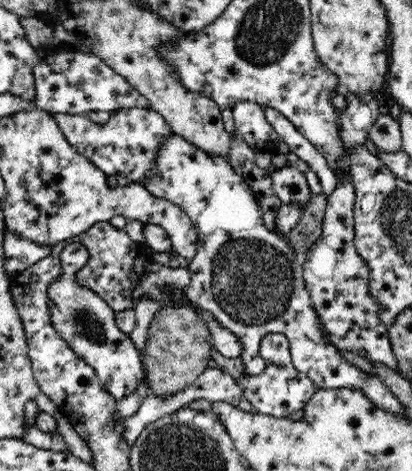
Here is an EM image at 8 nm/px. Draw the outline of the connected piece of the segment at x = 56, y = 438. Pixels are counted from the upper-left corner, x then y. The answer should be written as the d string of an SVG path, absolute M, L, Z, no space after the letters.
M35 400L27 401L25 405L25 431L23 431L23 435L19 439L39 449L69 452L67 449L68 445L63 437L61 437L61 434L44 432L36 426L36 417L39 410L39 405L37 405Z

